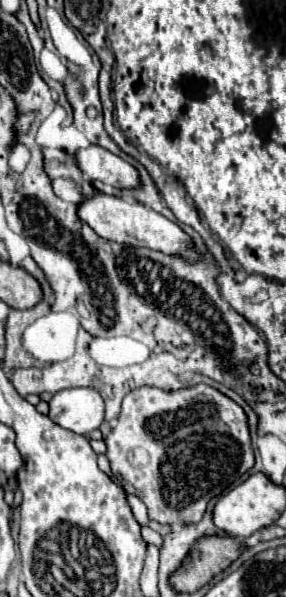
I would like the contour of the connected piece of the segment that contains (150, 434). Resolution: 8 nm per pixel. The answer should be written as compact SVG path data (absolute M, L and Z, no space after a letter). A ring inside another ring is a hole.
M195 384L175 392L165 392L149 386L131 390L123 398L121 414L111 434L105 438L105 444L113 476L125 484L129 494L135 494L143 500L149 510L149 518L159 524L199 522L207 510L209 500L219 496L231 482L251 470L255 462L245 410L229 396L207 384ZM165 460L167 478L161 472Z

